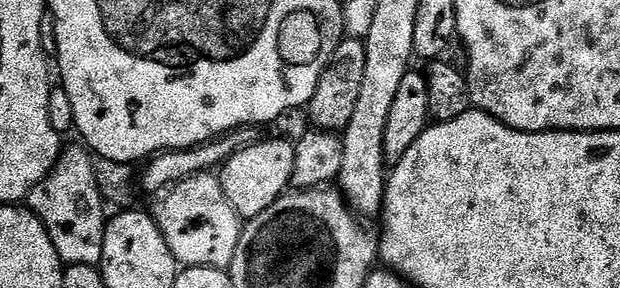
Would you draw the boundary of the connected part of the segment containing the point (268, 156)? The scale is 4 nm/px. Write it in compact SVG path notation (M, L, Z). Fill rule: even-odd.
M260 139L253 147L245 147L245 151L237 151L228 161L223 162L217 176L229 203L233 203L233 211L237 211L240 219L261 215L261 211L265 211L278 197L288 192L294 158L295 146L290 140L287 142Z

